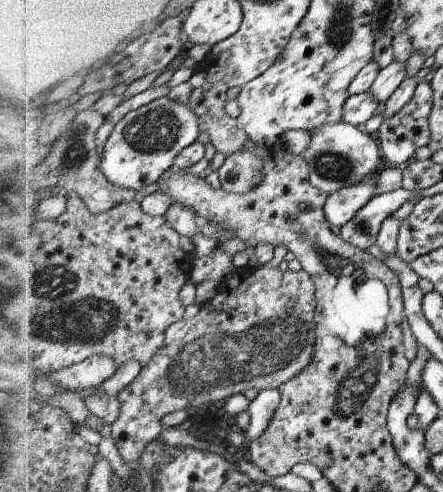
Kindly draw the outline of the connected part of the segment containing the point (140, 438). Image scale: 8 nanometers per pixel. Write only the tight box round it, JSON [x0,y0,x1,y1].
[111,252,317,472]

